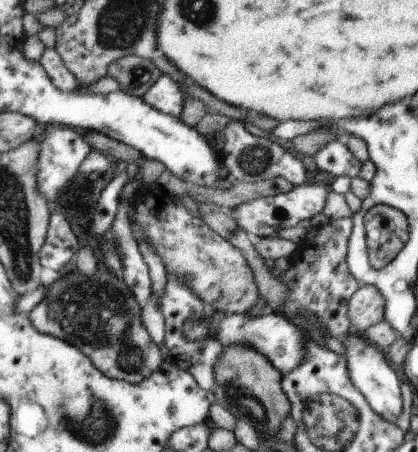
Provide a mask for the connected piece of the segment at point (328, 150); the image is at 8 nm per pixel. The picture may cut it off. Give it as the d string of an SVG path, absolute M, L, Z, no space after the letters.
M346 140L329 142L317 156L314 156L317 171L329 172L333 176L353 178L361 170L362 163L353 156Z

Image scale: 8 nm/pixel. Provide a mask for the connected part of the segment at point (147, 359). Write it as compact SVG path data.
M99 266L93 276L85 276L75 269L67 278L51 283L47 288L47 298L31 312L30 319L39 332L62 338L80 348L105 376L139 384L161 370L161 366L169 360L166 350L153 340L148 328L145 328L142 308L122 276L115 276L113 272L107 272L104 266Z

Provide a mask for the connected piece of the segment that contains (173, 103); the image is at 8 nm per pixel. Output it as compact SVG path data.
M162 74L151 90L141 99L161 112L181 119L183 106L185 106L185 94L183 93L176 78L169 74Z

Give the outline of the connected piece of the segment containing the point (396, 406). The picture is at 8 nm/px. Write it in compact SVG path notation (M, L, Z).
M349 334L343 339L343 343L353 386L365 397L373 412L394 424L397 420L397 414L401 412L400 383L395 372L385 361L381 351L375 346L371 346L361 335Z

